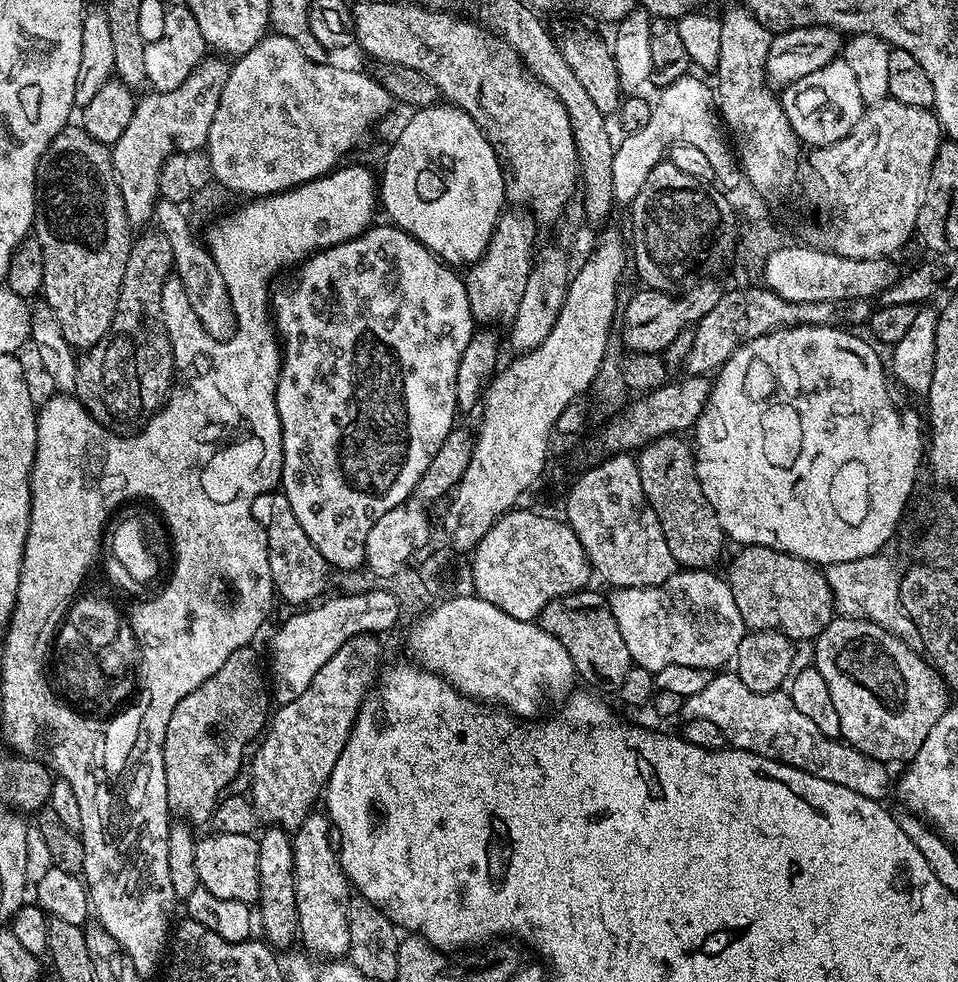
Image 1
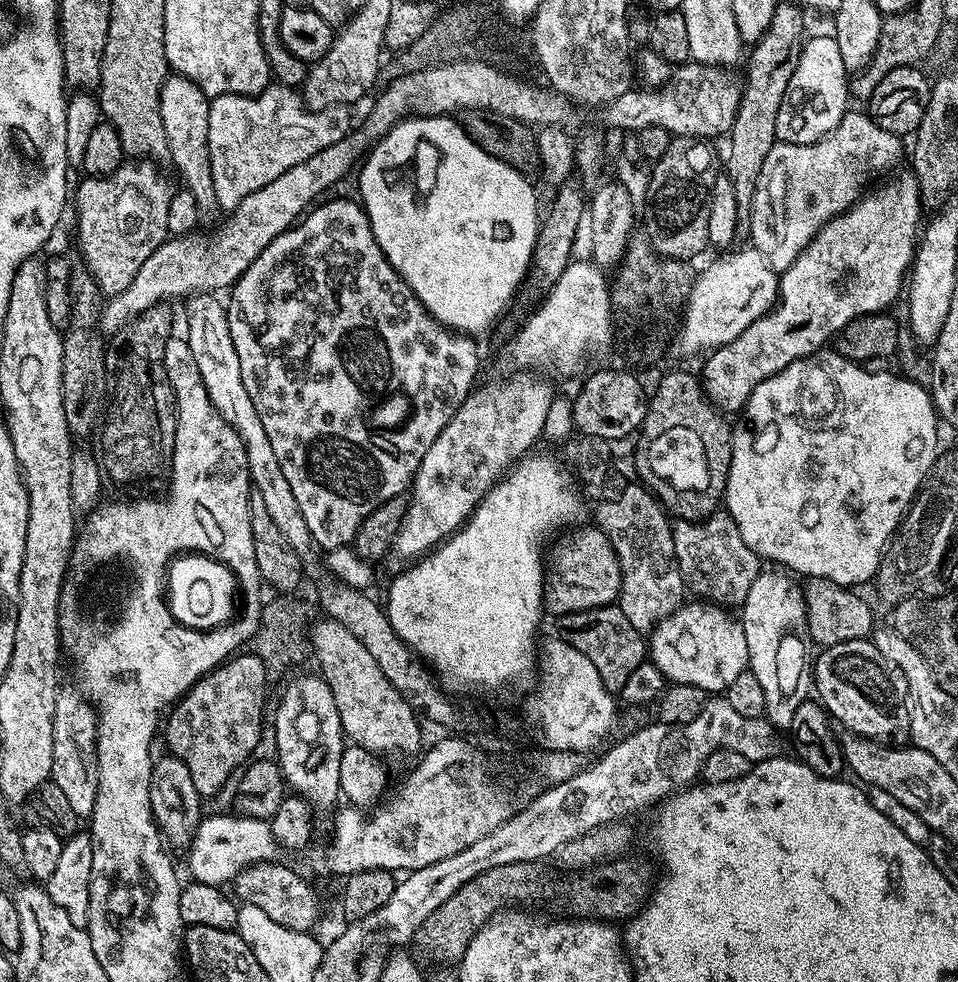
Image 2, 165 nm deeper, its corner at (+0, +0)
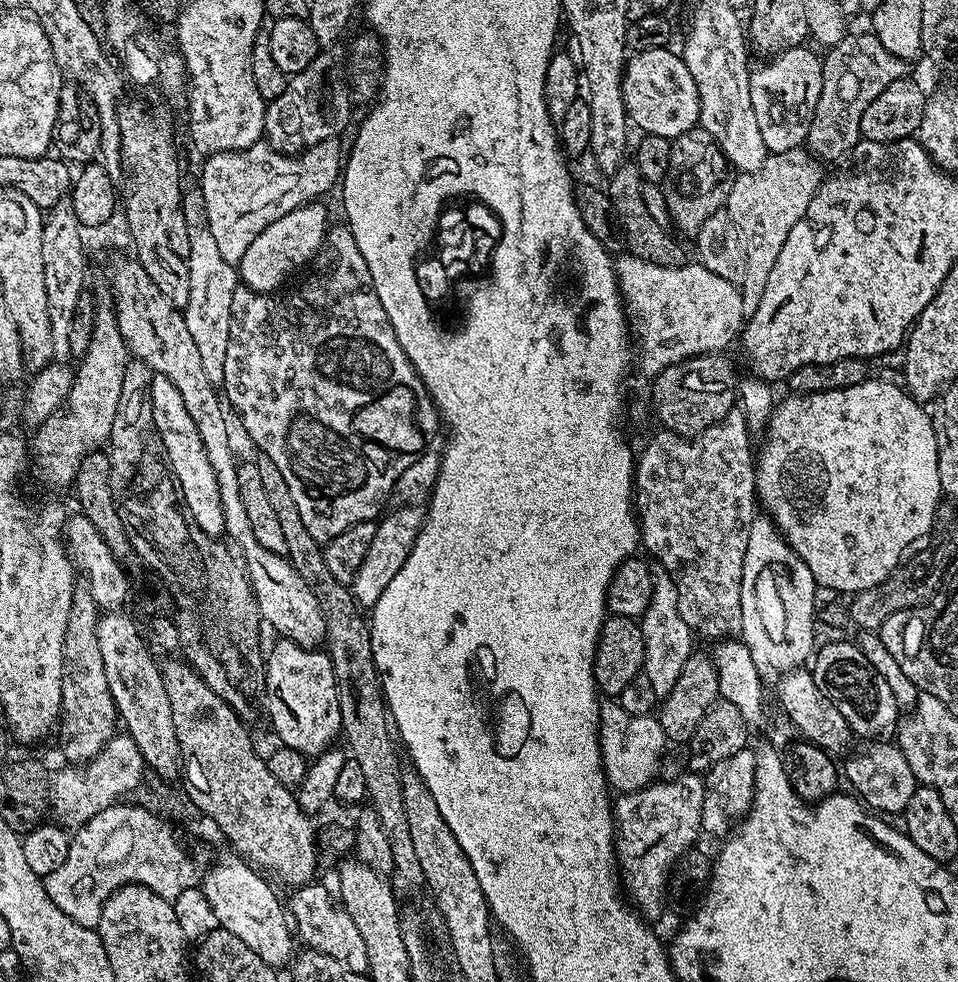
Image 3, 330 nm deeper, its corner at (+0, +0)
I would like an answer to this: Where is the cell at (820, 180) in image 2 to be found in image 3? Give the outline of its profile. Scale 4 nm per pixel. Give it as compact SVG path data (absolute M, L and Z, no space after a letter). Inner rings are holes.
M803 147L791 148L769 154L757 172L741 172L729 183L726 210L746 242L746 278L742 292L747 299L749 296L749 301L759 300L762 290L766 290L770 270L774 270L774 261L778 250L782 250L782 242L786 242L786 234L790 234L794 222L806 214L806 206L810 206L820 188L820 166L821 161Z

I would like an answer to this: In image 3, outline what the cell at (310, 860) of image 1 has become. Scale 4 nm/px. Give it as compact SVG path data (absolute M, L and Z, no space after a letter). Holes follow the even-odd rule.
M283 638L275 641L272 653L269 651L264 665L263 695L268 696L268 720L276 731L277 741L287 748L293 748L307 758L315 758L337 743L341 735L340 691L334 678L334 666L327 651L315 647L304 648L292 640Z

